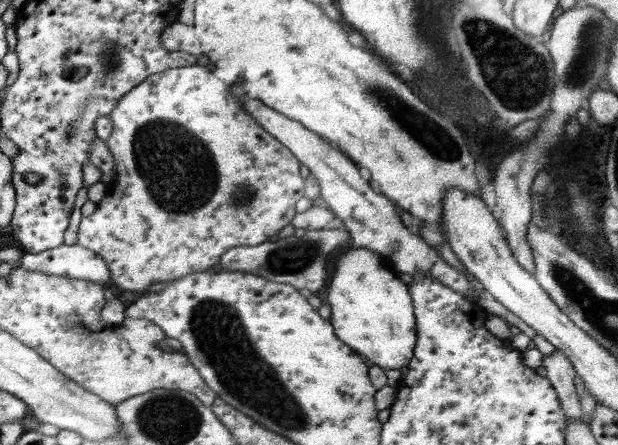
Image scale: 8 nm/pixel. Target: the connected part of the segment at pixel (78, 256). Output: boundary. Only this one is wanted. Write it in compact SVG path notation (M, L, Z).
M78 243L62 244L40 253L26 252L16 264L26 271L85 279L100 284L111 278L102 257Z

